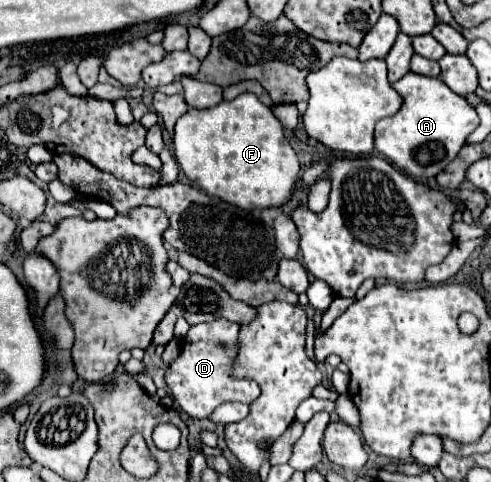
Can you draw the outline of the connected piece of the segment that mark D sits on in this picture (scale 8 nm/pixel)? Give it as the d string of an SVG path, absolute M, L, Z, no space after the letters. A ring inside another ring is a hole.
M216 319L212 323L200 323L190 327L186 339L182 341L182 351L176 361L172 361L166 369L166 385L170 389L172 399L186 411L192 419L206 419L210 413L226 401L240 401L252 403L260 395L260 387L248 379L234 379L230 377L230 363L234 353L234 343L238 337L238 323Z

